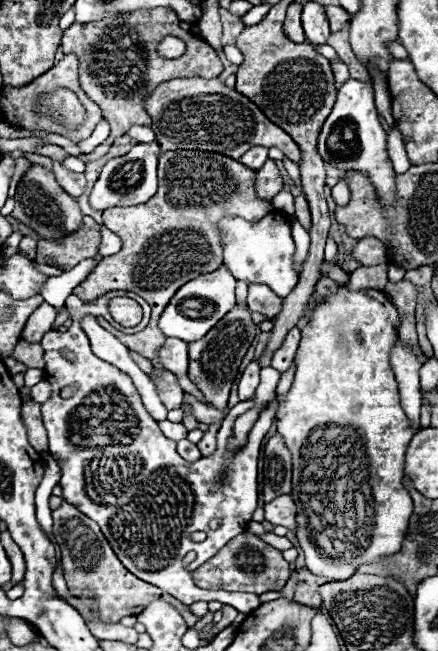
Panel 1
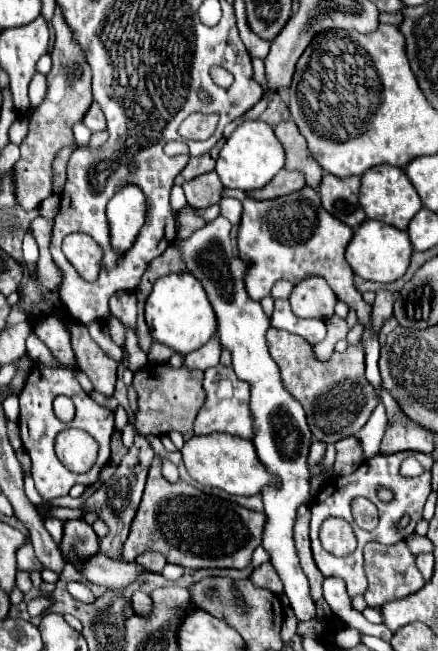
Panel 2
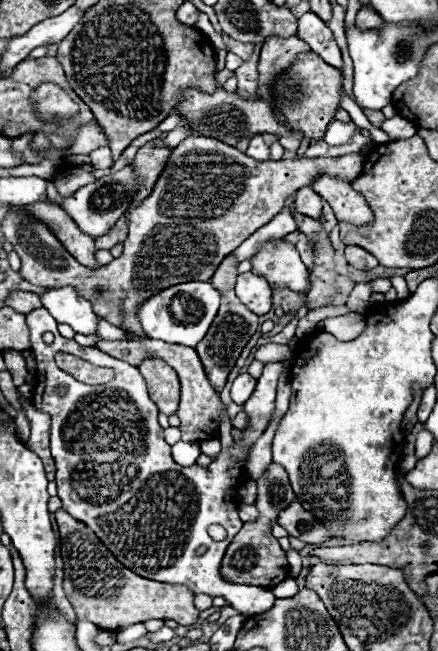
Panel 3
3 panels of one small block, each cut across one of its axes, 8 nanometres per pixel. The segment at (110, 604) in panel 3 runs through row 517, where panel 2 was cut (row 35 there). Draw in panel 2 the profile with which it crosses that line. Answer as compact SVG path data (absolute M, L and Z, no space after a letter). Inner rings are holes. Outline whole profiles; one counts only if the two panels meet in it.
M58 6L52 26L56 32L56 42L52 48L52 70L48 74L48 92L44 102L30 114L30 132L20 144L22 156L14 166L14 192L18 204L24 210L36 210L42 204L42 200L52 194L52 160L60 148L74 144L72 126L84 118L86 110L92 104L90 66L86 64L84 52L72 40L70 28L66 26L62 10Z

